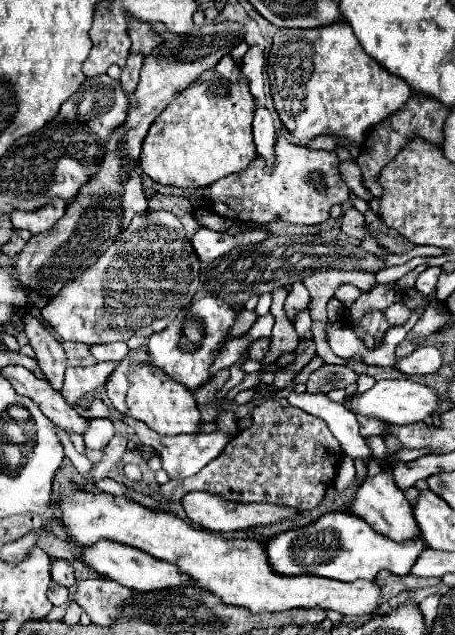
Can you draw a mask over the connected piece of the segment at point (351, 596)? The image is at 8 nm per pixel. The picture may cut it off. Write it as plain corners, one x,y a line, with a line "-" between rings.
65,462
53,476
53,482
59,484
59,520
69,536
75,538
75,542
81,546
91,546
99,540
111,540
139,548
159,560
179,566
181,572
189,574
197,582
197,586
223,598
225,604
243,606
255,614
315,606
323,610
335,610
343,616
377,614
381,588
375,580
339,582
319,576
277,576
275,572
271,572
263,546
257,540
227,540
219,534
215,536
207,530
185,524
185,520
173,514
153,512
131,498
83,490
69,474
63,474
63,468

